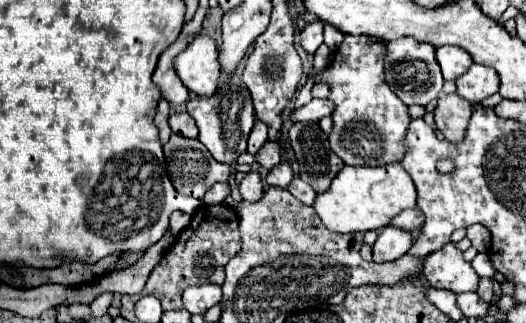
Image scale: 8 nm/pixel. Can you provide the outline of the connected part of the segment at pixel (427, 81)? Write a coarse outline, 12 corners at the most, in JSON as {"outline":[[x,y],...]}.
{"outline":[[386,44],[386,82],[404,104],[442,90],[434,46]]}

